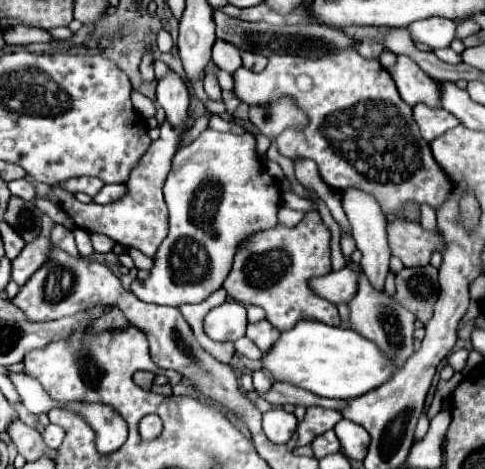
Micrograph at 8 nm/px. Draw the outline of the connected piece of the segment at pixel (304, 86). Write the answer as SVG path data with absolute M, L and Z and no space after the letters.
M354 48L334 50L316 60L276 54L270 58L268 66L262 72L252 72L240 66L232 74L232 78L236 96L250 106L266 104L278 100L280 96L292 96L298 102L298 106L308 114L310 122L304 130L288 129L280 134L276 138L278 152L289 158L302 156L314 160L328 186L340 192L350 186L360 188L378 200L382 212L392 214L398 214L402 204L406 202L430 204L438 208L448 198L452 184L448 184L448 178L444 176L444 172L440 172L440 166L432 158L428 142L420 136L418 124L412 118L412 108L400 98L394 80L388 76L378 60L364 58Z

